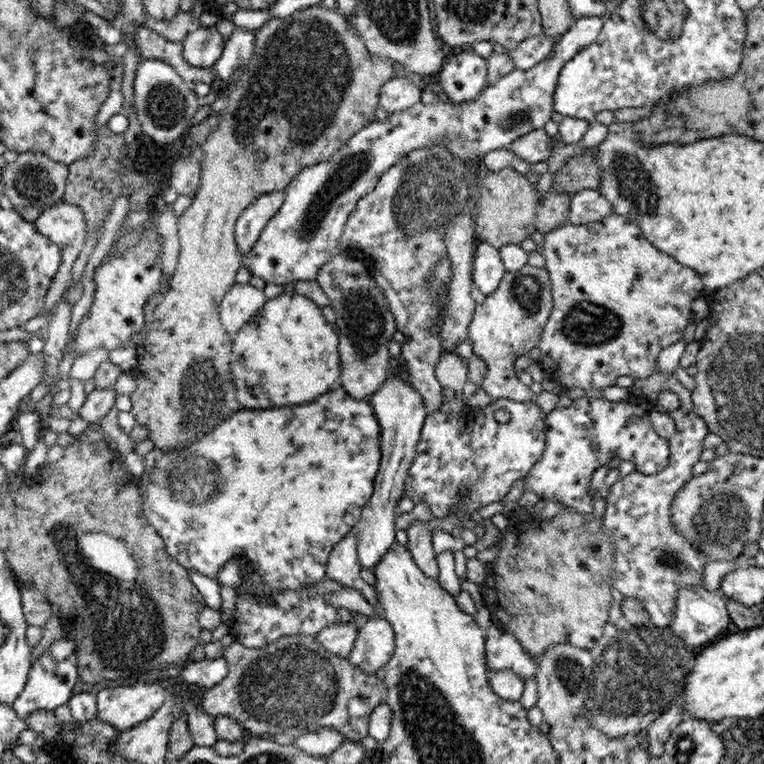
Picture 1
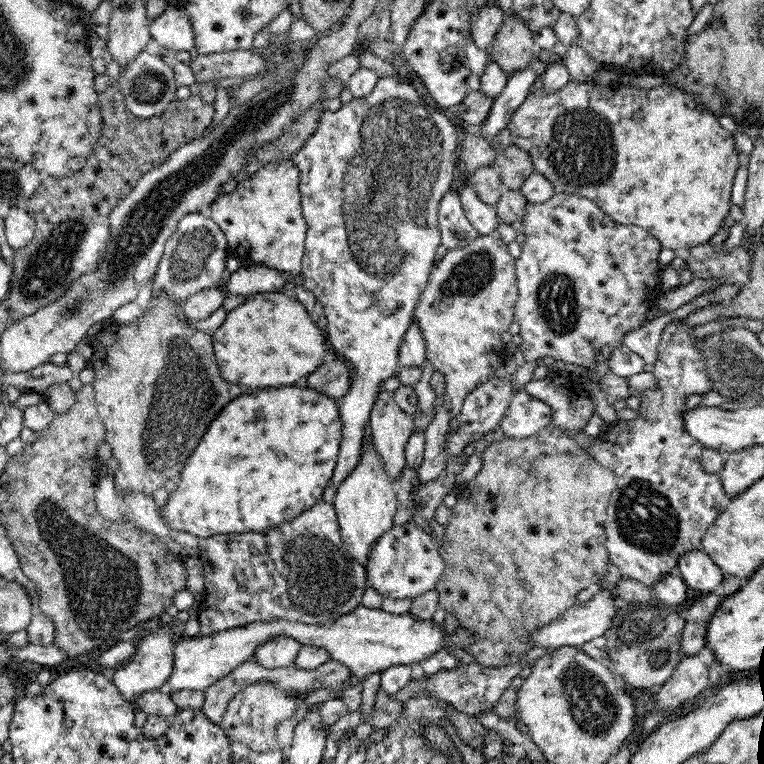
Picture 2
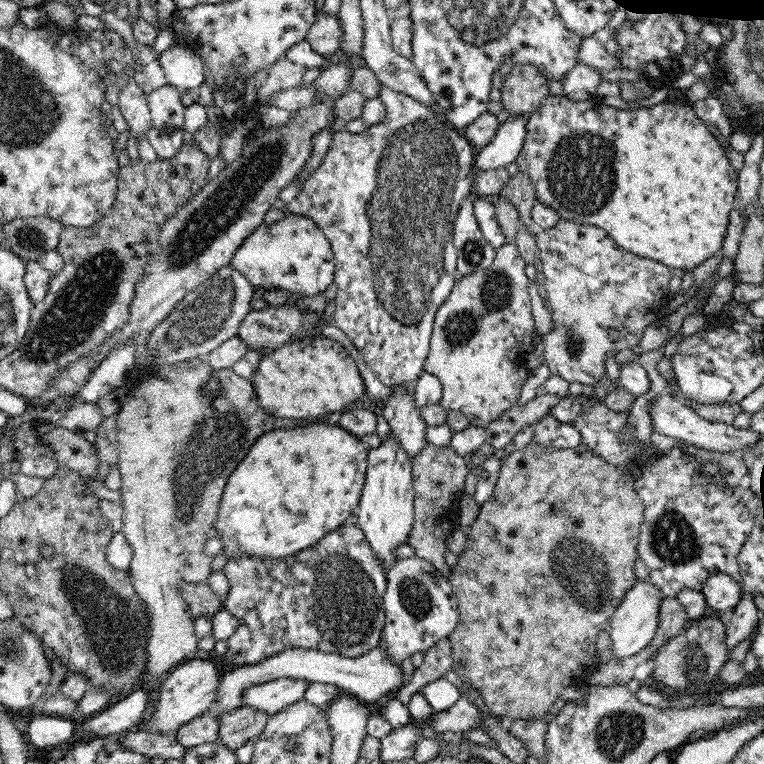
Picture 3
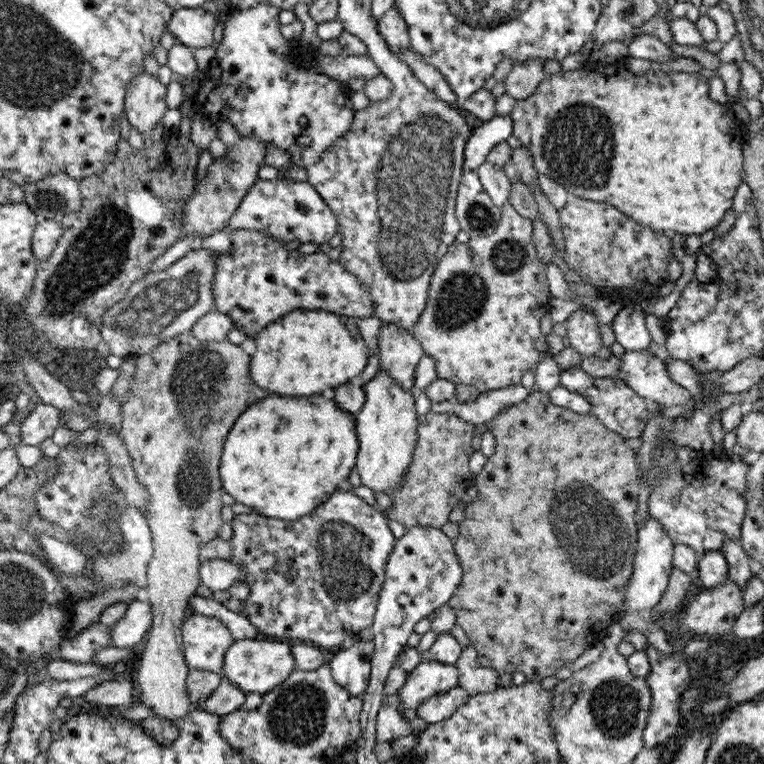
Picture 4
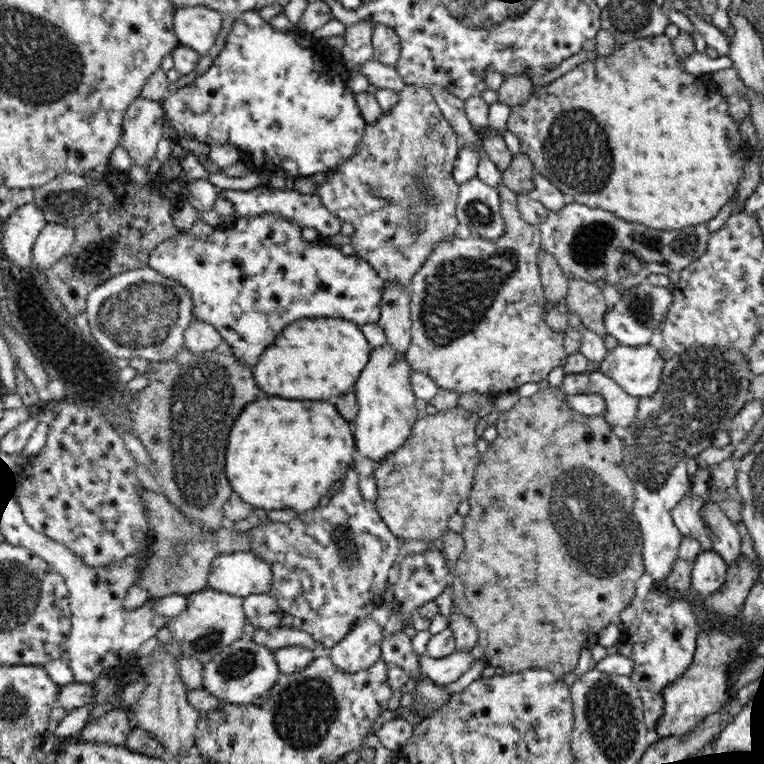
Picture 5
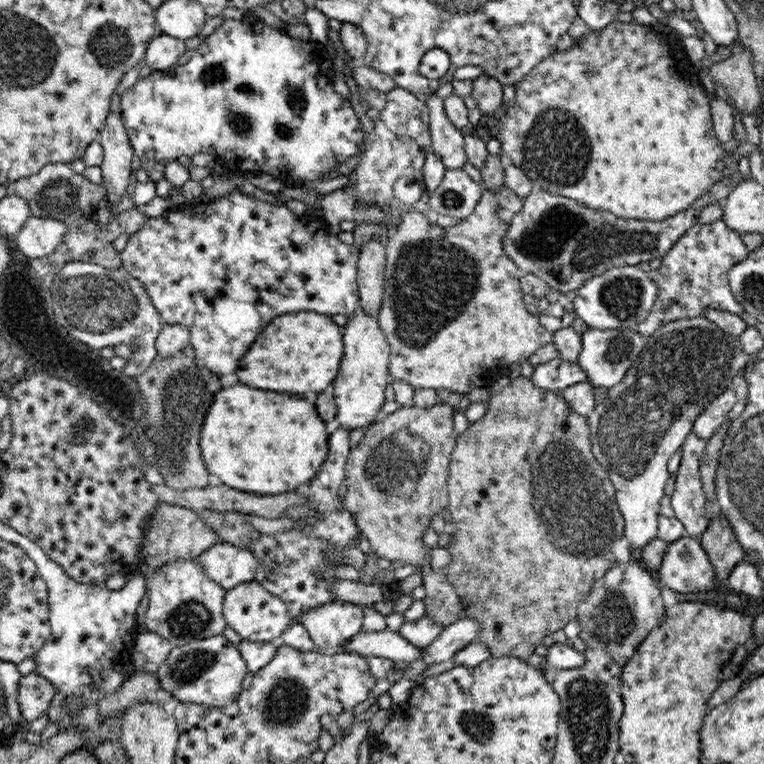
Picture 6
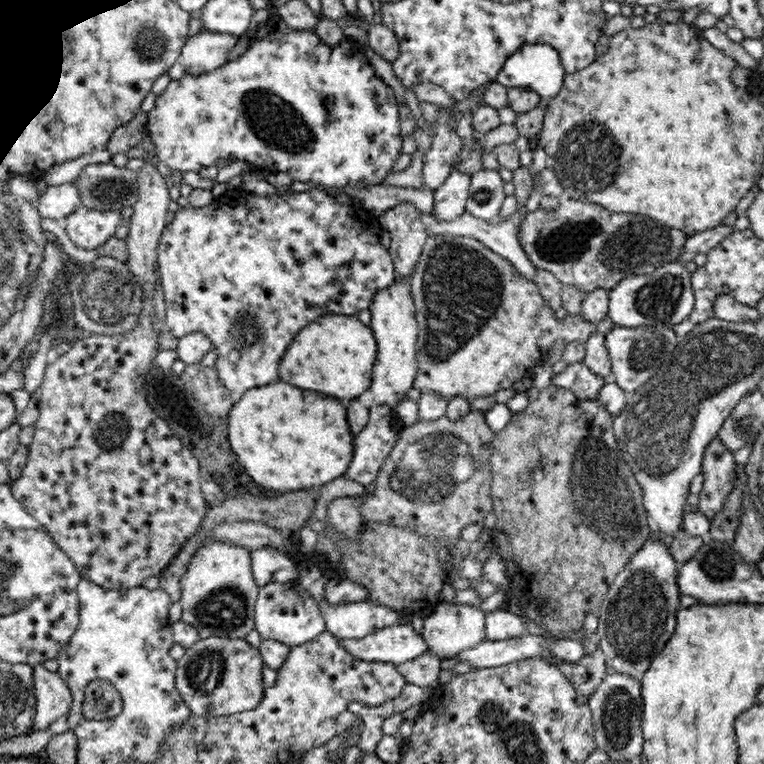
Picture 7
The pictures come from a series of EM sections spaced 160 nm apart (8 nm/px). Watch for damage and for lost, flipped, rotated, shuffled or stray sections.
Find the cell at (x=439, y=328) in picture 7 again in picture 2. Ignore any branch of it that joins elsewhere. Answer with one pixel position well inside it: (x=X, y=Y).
(x=472, y=297)

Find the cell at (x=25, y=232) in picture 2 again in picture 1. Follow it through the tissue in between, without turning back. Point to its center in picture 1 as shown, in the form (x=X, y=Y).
(x=65, y=225)

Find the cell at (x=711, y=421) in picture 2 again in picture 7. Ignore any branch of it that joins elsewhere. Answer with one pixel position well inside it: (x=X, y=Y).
(x=636, y=354)

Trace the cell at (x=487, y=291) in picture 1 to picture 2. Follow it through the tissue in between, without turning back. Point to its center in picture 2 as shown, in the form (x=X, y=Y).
(x=456, y=232)

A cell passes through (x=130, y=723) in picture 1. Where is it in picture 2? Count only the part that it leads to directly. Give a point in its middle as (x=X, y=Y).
(x=154, y=662)

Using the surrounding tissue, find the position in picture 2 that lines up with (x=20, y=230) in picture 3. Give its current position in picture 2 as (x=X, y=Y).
(x=4, y=181)

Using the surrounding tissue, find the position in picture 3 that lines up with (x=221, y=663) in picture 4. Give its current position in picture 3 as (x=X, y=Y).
(x=215, y=702)

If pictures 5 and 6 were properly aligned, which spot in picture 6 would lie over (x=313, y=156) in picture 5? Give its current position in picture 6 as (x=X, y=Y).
(x=290, y=147)

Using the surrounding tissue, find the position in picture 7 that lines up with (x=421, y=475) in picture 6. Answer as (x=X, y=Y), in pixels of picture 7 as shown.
(x=452, y=476)

